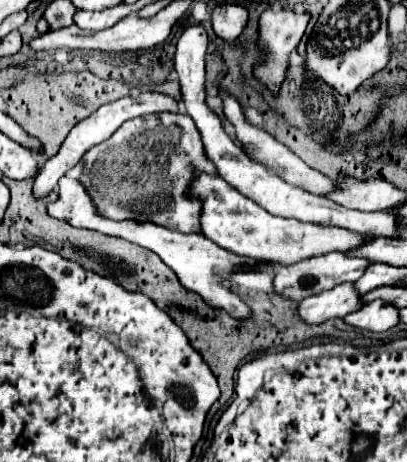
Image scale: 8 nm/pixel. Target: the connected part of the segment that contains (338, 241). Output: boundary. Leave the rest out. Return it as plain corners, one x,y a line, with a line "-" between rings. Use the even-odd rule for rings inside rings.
200,174
192,184
190,196
196,196
204,202
204,212
200,222
206,238
210,238
212,242
216,242
218,246
230,252
252,256
252,258
266,258
280,266
300,262
308,256
320,256
324,252
334,252
334,250
346,252
376,238
372,234
360,234
340,226
324,226
324,224
312,224
312,222
302,222
294,218
274,216
266,212
262,206
258,206
254,200
236,192
236,188
232,188
220,176

